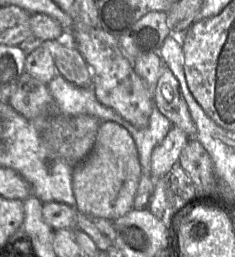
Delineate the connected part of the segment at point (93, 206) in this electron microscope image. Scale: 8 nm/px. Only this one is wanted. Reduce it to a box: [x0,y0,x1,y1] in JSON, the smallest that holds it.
[73,122,141,221]

